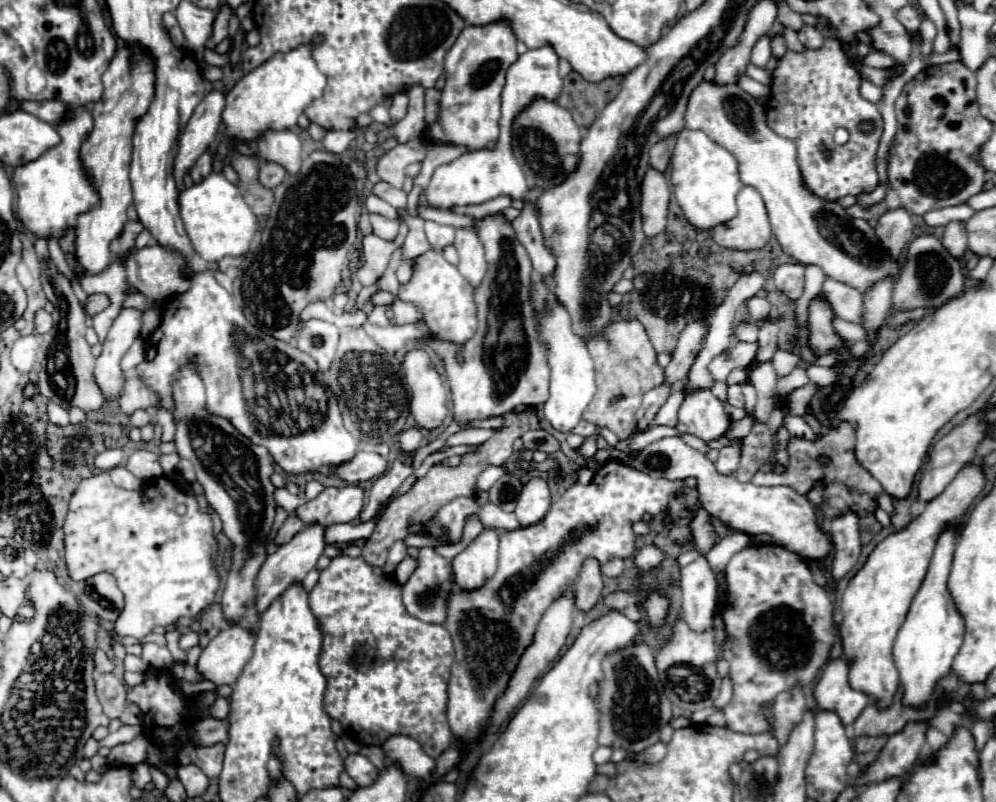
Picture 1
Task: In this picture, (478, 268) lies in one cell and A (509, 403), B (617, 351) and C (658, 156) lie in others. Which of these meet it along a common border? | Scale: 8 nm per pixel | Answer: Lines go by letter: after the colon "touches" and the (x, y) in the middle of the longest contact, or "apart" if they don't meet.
A: touches (485, 257)
B: apart
C: apart

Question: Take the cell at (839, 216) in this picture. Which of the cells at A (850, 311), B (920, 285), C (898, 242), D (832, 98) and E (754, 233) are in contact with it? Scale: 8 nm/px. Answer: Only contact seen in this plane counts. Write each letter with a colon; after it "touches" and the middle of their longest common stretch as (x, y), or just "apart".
A: touches (845, 284)
B: touches (899, 268)
C: touches (884, 246)
D: touches (796, 157)
E: touches (764, 205)

